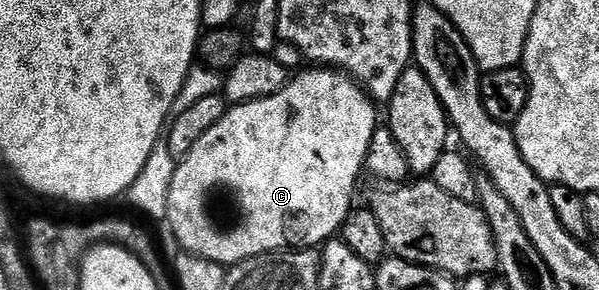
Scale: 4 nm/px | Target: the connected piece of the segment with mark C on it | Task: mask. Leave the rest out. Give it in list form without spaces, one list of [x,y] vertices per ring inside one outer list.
[[[313,65],[308,69],[310,71],[298,70],[286,83],[285,88],[271,97],[250,99],[247,103],[230,106],[224,117],[215,125],[211,125],[211,129],[207,129],[207,133],[203,133],[203,137],[199,137],[199,141],[195,141],[195,145],[188,151],[185,158],[178,162],[177,172],[171,181],[167,224],[169,223],[174,237],[185,246],[182,248],[188,254],[211,259],[222,265],[232,265],[242,263],[244,259],[250,259],[268,251],[279,251],[294,247],[316,248],[340,232],[347,213],[354,206],[353,190],[357,187],[357,178],[363,175],[371,137],[379,126],[378,108],[373,100],[365,94],[364,89],[353,82],[344,70],[330,69],[320,65]]]

